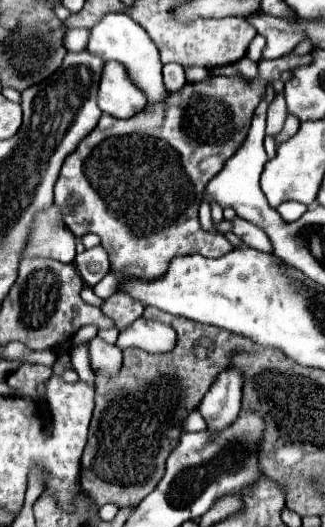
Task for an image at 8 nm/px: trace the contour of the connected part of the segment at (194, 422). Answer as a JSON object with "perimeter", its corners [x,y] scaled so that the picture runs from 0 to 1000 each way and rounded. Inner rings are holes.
{"perimeter":[[[609,780],[585,784],[585,791],[572,791],[572,799],[560,803],[560,818],[628,818],[634,814],[634,799],[622,795],[622,787]]]}

